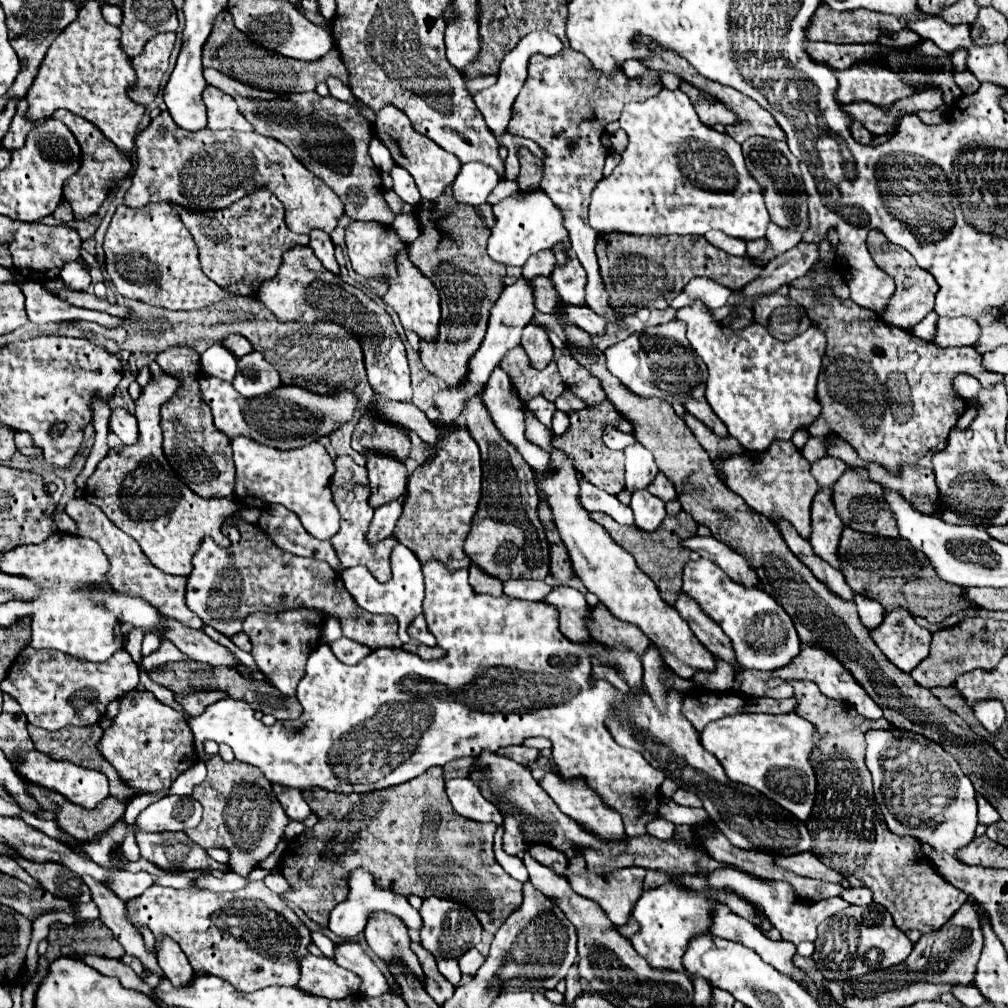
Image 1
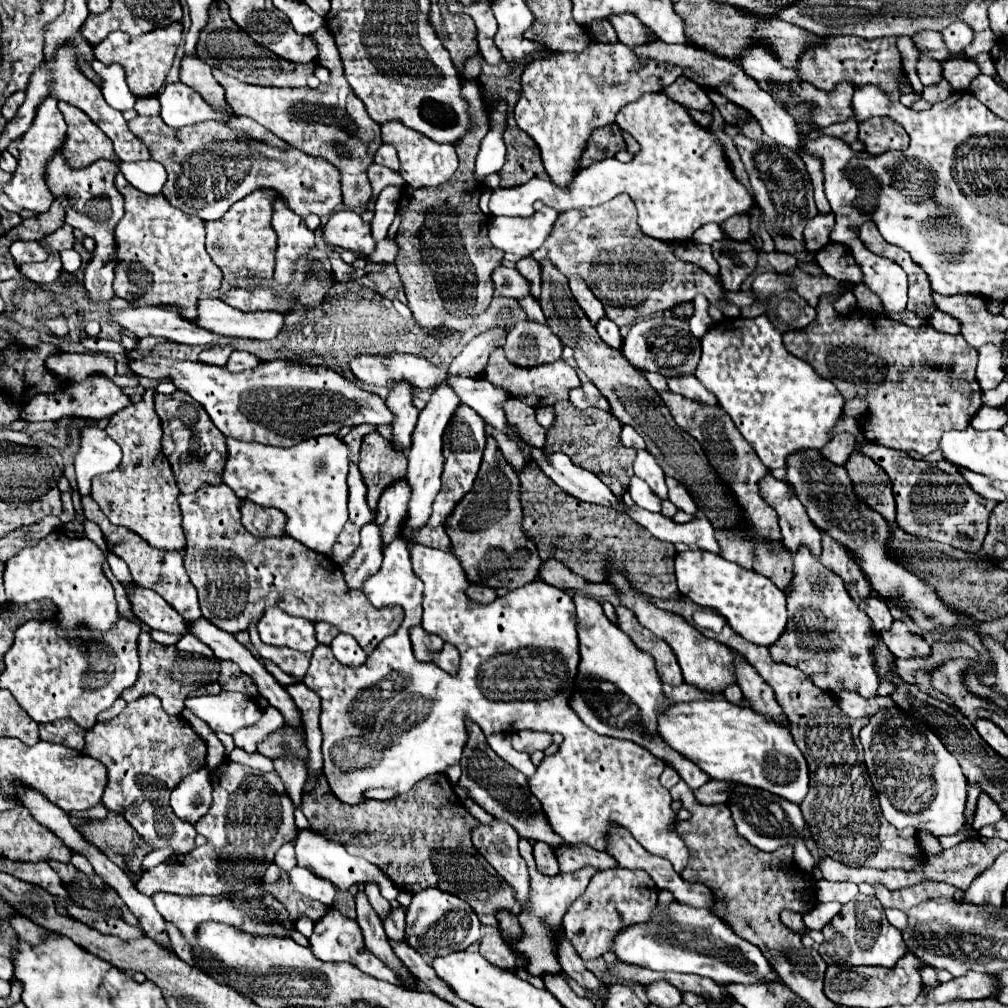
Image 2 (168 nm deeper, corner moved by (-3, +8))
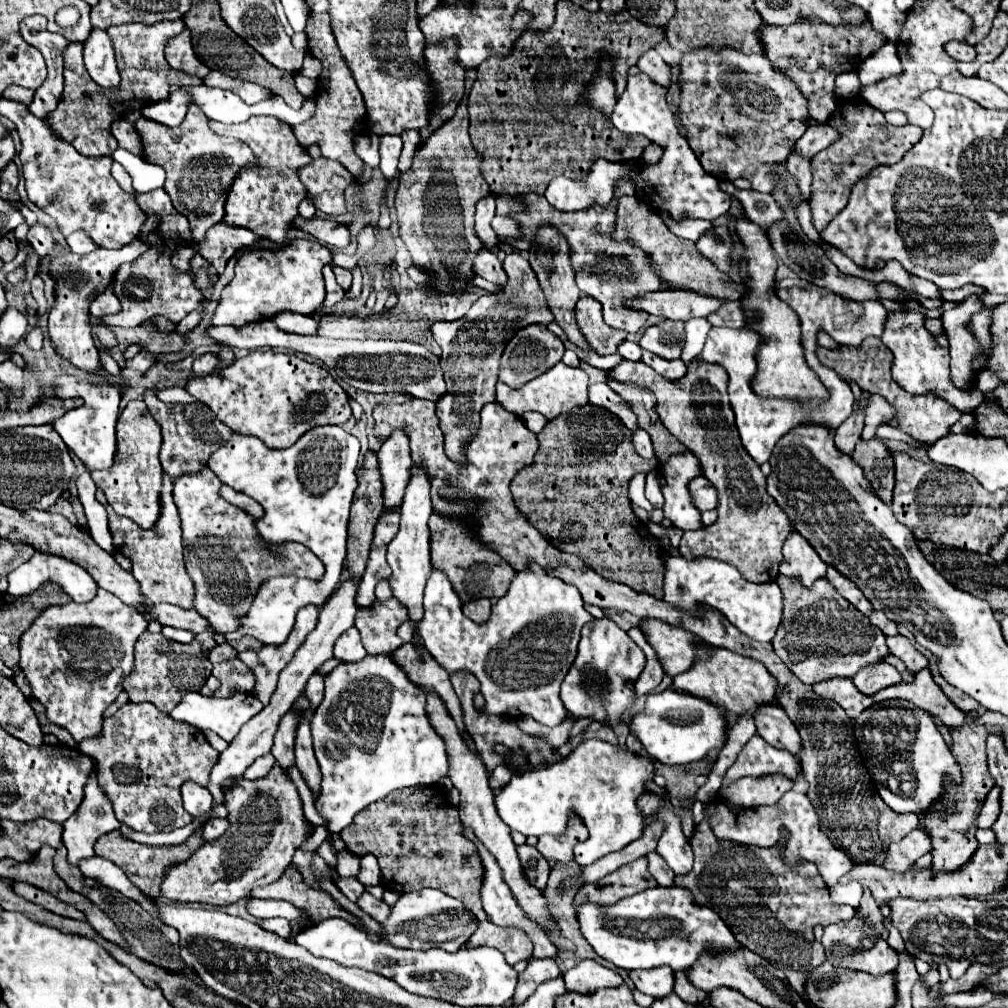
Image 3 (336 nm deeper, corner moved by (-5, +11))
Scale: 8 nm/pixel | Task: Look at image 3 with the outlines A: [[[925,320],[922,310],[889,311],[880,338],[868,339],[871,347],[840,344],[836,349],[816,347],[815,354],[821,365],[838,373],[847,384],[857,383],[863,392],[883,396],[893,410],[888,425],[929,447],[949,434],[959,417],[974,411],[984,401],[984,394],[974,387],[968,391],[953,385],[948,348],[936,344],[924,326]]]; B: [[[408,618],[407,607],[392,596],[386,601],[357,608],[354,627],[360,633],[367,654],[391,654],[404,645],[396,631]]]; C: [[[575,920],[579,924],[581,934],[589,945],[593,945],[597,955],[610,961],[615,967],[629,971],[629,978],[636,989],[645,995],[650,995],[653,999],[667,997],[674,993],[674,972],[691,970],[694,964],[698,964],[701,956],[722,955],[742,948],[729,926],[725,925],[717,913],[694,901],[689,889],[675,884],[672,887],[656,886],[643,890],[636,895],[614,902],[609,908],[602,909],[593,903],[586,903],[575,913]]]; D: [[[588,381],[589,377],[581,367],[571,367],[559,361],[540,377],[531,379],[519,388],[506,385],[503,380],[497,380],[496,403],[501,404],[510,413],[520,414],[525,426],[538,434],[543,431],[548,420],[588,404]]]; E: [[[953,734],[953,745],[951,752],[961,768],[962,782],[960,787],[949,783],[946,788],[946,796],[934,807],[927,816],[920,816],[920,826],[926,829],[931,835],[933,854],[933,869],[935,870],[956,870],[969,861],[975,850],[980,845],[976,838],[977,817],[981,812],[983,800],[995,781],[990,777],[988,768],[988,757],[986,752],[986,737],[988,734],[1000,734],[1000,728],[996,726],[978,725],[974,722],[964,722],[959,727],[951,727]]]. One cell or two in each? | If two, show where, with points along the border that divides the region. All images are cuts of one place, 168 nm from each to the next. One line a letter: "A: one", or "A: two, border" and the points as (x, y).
A: two, border (879, 339), (892, 353), (890, 371), (899, 384), (913, 393), (935, 392), (964, 413)
B: one
C: two, border (629, 971), (661, 965), (670, 967), (674, 971)
D: two, border (521, 415), (525, 411), (537, 411), (548, 419)
E: one

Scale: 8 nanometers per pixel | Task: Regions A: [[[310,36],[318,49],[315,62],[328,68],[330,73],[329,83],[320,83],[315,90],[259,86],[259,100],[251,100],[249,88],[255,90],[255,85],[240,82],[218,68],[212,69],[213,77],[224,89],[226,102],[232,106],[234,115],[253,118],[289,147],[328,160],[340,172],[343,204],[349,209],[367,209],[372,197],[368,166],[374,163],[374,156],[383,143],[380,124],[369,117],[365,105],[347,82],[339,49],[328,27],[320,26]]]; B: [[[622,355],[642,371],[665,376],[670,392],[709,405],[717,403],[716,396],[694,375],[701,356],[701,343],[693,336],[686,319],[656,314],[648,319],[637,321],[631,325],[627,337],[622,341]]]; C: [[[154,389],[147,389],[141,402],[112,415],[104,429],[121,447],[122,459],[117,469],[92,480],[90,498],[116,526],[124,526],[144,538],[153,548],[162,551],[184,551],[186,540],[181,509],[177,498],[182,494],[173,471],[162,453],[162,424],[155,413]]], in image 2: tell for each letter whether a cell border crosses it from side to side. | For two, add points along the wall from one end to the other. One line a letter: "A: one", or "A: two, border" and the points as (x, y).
A: one
B: two, border (693, 375), (677, 375), (666, 378)
C: one

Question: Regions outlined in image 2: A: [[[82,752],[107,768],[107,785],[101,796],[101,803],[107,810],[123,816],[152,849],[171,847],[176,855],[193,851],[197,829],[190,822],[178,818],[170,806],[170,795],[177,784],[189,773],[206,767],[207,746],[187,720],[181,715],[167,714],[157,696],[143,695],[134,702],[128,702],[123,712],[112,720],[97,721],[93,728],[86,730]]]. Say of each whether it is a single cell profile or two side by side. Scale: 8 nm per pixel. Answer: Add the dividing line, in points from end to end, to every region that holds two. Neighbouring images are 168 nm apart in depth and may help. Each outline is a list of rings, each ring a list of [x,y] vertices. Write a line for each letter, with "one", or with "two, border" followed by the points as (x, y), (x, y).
A: one

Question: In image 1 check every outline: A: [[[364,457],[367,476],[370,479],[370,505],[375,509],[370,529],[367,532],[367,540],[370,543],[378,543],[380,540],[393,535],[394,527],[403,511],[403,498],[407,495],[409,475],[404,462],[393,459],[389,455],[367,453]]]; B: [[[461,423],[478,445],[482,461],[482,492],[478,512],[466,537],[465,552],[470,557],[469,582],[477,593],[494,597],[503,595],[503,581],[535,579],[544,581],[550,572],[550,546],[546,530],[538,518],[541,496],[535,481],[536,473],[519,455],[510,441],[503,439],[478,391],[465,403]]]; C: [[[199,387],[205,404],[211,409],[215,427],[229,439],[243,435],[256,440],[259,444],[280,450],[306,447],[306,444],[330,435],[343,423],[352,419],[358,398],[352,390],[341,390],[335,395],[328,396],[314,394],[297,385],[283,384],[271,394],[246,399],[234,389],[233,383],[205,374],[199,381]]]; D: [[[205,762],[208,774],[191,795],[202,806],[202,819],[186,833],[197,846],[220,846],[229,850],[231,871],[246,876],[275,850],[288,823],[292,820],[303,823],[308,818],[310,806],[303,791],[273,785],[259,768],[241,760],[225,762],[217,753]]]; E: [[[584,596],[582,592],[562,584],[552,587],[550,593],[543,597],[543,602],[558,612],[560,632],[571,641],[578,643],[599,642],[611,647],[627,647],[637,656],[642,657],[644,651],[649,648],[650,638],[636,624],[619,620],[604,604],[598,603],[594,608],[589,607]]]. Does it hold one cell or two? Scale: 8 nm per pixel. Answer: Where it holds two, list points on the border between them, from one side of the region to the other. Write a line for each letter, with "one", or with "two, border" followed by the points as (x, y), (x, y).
A: two, border (402, 499), (396, 498), (383, 503), (375, 509)
B: two, border (471, 563), (477, 563), (486, 572), (498, 577), (502, 581)
C: one
D: two, border (273, 785), (271, 787), (273, 794), (282, 810), (291, 820)
E: two, border (590, 607), (586, 623), (593, 641)

